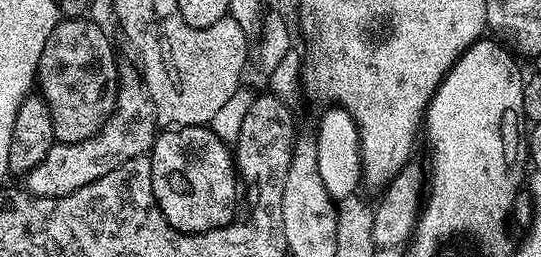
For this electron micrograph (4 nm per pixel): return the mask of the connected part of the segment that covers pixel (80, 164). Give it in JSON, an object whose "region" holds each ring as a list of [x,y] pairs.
{"region":[[[134,67],[120,68],[117,105],[98,135],[78,143],[54,142],[47,157],[43,157],[43,161],[24,176],[24,186],[32,195],[52,199],[70,195],[75,193],[75,189],[83,189],[83,185],[91,185],[91,181],[99,181],[99,177],[111,173],[123,165],[123,161],[131,161],[131,157],[139,157],[152,148],[153,140],[159,134],[159,120],[142,72]]]}

